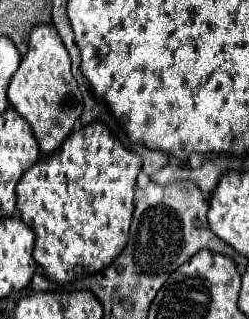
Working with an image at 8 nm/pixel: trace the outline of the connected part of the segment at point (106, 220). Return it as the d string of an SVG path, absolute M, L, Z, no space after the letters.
M91 122L75 132L71 132L67 136L67 140L63 142L61 150L57 150L55 154L51 156L43 156L37 164L33 164L19 180L17 184L17 210L19 210L19 216L21 220L33 228L35 232L35 252L33 252L33 258L39 266L43 266L43 270L47 272L47 278L51 282L57 282L57 284L67 284L67 282L73 282L73 280L79 280L83 276L89 276L89 274L95 274L99 270L103 270L105 266L109 266L113 262L113 258L117 254L121 254L121 250L127 246L127 238L129 238L129 226L131 226L131 214L133 214L133 190L135 190L135 178L141 170L141 156L137 152L131 152L127 150L111 132L109 128L103 124L103 122Z

